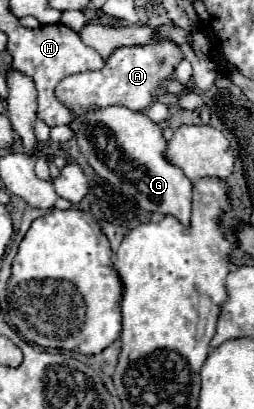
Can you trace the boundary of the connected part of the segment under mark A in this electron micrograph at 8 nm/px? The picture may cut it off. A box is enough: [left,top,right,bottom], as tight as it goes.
[56,40,182,116]

